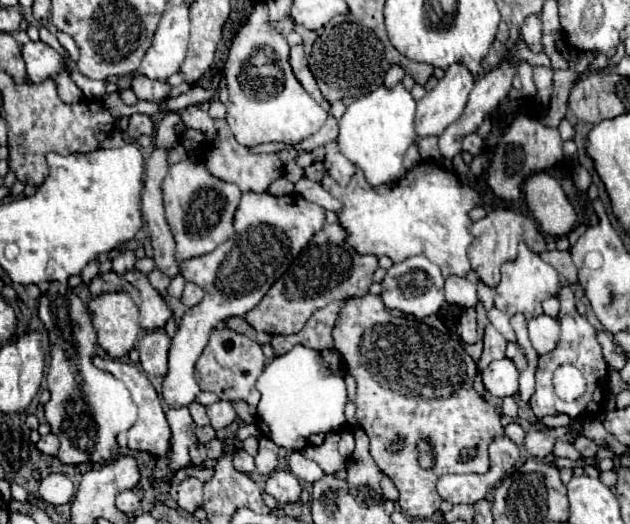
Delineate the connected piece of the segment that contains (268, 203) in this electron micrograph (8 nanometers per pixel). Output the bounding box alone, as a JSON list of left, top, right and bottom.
[163,193,325,407]

